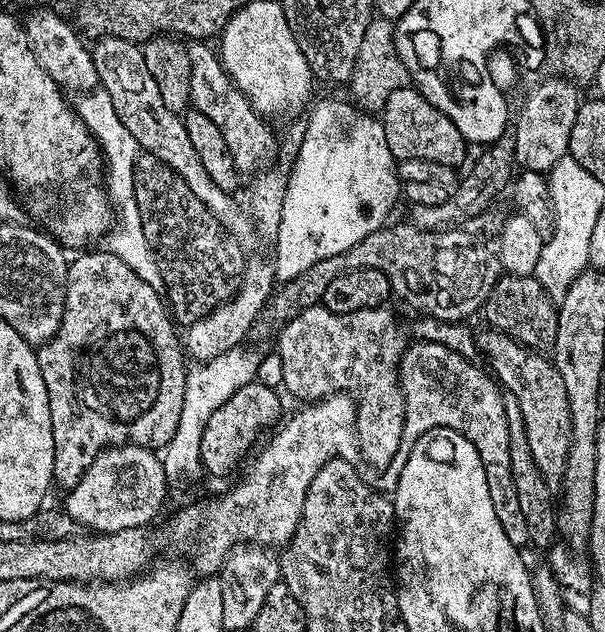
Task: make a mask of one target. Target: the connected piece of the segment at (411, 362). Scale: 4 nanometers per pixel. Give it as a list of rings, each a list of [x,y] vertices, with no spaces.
[[[415,340],[408,345],[399,362],[399,385],[403,388],[405,404],[403,438],[391,463],[378,473],[375,484],[381,490],[393,492],[417,440],[431,433],[433,428],[453,428],[477,449],[497,520],[509,542],[521,548],[528,543],[528,528],[509,468],[509,424],[505,424],[503,394],[498,381],[482,365],[475,364],[472,359],[436,342]]]

